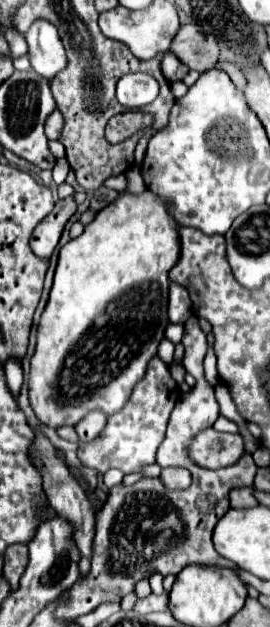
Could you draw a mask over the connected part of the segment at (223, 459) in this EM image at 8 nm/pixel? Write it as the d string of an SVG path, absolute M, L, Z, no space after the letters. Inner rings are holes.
M206 428L198 432L188 442L190 458L200 468L224 468L234 464L244 454L244 440L240 434L224 434L214 428Z

